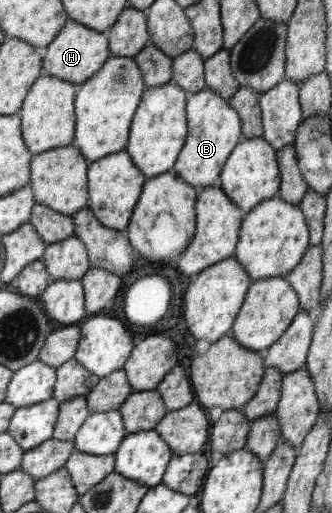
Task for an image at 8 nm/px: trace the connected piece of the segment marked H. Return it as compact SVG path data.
M69 19L63 24L55 39L42 50L43 76L55 76L80 85L99 71L110 56L109 42L102 32L89 29L78 21Z

